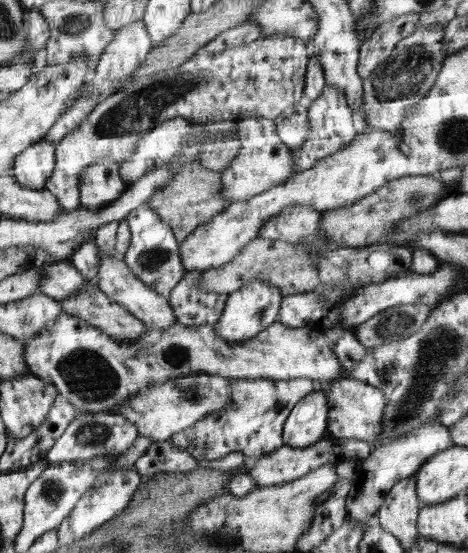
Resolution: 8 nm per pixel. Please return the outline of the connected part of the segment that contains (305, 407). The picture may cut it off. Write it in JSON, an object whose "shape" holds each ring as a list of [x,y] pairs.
{"shape":[[[315,391],[299,401],[291,409],[290,416],[286,418],[282,437],[287,446],[305,449],[325,438],[325,432],[329,428],[329,399],[323,391]]]}

